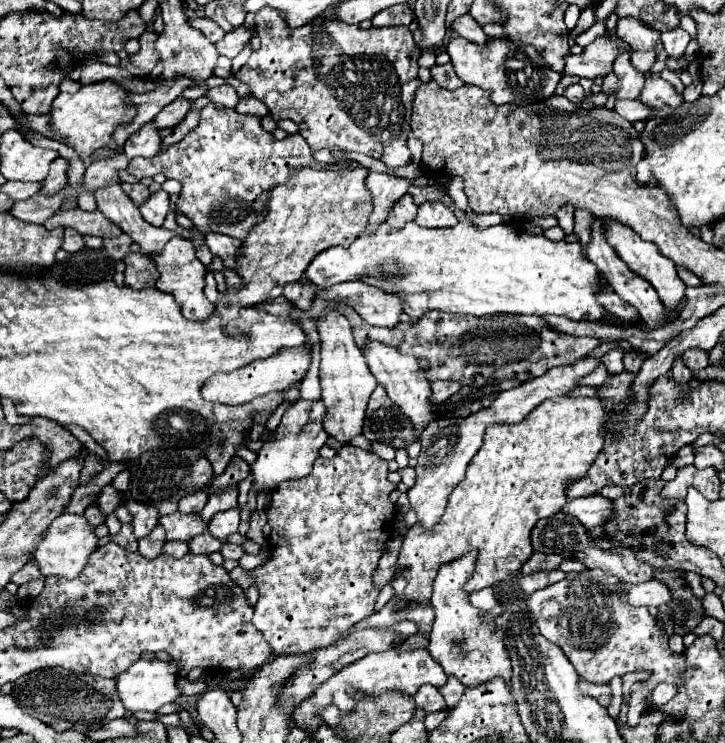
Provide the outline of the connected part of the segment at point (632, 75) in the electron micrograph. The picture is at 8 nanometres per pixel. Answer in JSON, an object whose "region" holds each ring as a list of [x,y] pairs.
{"region":[[[619,53],[613,63],[613,71],[621,79],[621,87],[617,91],[617,99],[639,99],[639,93],[645,83],[645,75],[631,65],[631,53]]]}

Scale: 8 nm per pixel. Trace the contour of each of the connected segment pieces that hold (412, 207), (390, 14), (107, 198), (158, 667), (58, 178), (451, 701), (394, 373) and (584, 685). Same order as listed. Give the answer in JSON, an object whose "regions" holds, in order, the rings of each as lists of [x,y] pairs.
{"regions":[[[[403,195],[403,199],[399,199],[399,203],[395,203],[395,207],[391,209],[391,215],[387,219],[387,223],[393,227],[393,229],[401,229],[405,223],[413,221],[417,215],[417,205],[413,203],[411,195]]],[[[395,5],[389,7],[387,11],[381,11],[379,15],[375,15],[373,19],[375,27],[383,27],[383,25],[407,25],[407,27],[415,27],[417,19],[413,15],[413,9],[409,5]]],[[[111,185],[95,193],[97,209],[113,221],[123,233],[127,233],[145,255],[159,255],[167,241],[181,237],[177,231],[165,227],[151,227],[139,213],[139,207],[123,193],[121,185]]],[[[153,659],[153,661],[137,661],[137,663],[133,663],[125,673],[121,673],[115,679],[125,709],[131,711],[131,713],[135,713],[135,711],[157,711],[161,705],[177,701],[181,697],[181,691],[177,687],[179,673],[181,673],[181,669],[179,669],[177,661]]],[[[57,157],[51,163],[51,171],[47,179],[43,181],[43,193],[53,195],[53,193],[59,193],[67,185],[67,167],[69,167],[69,161],[63,157]]],[[[451,677],[447,679],[445,687],[443,687],[443,689],[439,689],[439,693],[445,697],[445,701],[447,701],[447,707],[449,707],[449,709],[453,709],[453,707],[459,703],[459,699],[461,699],[463,691],[465,691],[465,687],[463,687],[457,679],[451,679]]],[[[369,343],[363,349],[363,355],[367,359],[367,365],[369,365],[373,377],[377,379],[379,385],[385,387],[391,401],[401,407],[401,411],[413,421],[417,431],[423,431],[435,419],[435,415],[431,411],[431,401],[429,401],[431,387],[425,377],[425,371],[419,367],[417,359],[413,359],[411,355],[399,355],[399,351],[395,351],[395,347],[387,347],[383,343]]],[[[579,681],[579,689],[585,691],[585,695],[595,697],[603,707],[607,707],[611,703],[611,687],[609,685],[595,685],[595,683],[587,683],[587,681]]]]}

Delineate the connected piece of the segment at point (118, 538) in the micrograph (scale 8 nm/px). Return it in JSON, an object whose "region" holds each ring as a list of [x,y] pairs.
{"region":[[[123,525],[121,531],[117,535],[113,535],[113,541],[125,551],[131,551],[131,553],[137,551],[137,539],[133,535],[133,527],[131,525]]]}

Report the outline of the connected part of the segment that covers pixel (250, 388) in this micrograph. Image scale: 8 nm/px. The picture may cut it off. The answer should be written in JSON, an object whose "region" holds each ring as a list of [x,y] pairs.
{"region":[[[307,341],[303,347],[291,347],[281,349],[275,355],[249,363],[237,371],[231,373],[215,373],[205,385],[203,385],[203,399],[211,403],[227,403],[227,405],[241,405],[249,403],[261,395],[273,393],[273,391],[287,391],[291,385],[301,383],[307,375],[307,369],[311,365],[311,349],[313,345]]]}

